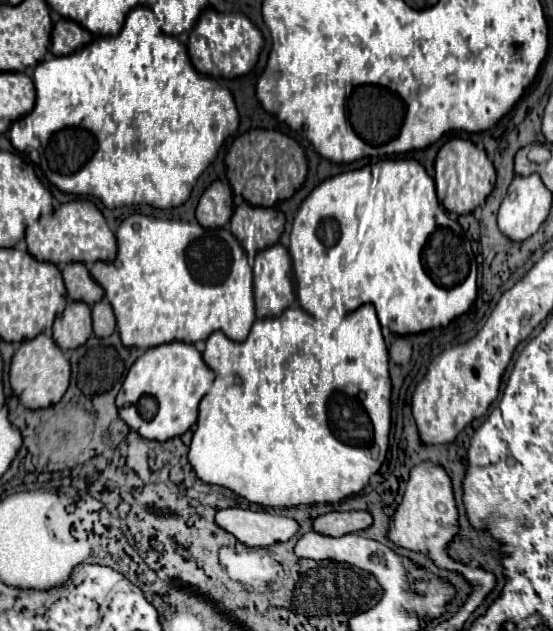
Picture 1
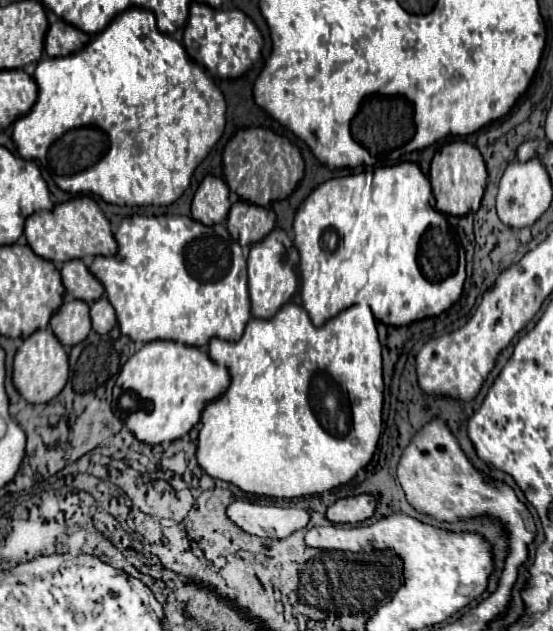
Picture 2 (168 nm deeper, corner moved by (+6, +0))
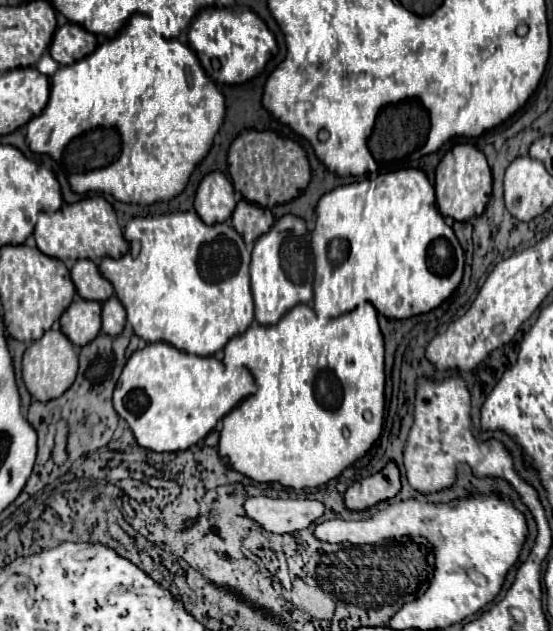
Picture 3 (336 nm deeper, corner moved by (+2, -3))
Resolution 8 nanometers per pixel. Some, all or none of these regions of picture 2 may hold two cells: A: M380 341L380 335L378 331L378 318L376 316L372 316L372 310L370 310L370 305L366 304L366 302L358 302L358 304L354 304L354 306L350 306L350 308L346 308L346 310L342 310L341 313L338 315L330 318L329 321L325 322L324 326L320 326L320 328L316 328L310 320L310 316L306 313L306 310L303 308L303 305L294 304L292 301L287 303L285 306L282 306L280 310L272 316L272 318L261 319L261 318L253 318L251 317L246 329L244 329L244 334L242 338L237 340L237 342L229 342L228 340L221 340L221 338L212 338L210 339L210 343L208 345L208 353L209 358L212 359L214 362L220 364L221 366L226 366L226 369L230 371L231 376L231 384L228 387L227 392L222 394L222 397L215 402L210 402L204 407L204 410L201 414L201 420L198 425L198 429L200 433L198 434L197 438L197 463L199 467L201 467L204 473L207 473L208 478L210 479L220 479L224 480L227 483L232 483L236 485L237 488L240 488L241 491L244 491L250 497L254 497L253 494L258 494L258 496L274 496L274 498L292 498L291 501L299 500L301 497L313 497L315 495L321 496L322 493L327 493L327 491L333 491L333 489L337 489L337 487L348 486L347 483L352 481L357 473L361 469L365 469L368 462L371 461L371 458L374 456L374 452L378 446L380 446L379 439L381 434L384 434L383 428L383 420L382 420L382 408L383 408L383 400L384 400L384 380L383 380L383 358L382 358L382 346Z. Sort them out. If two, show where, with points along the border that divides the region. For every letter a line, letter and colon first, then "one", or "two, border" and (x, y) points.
A: one

